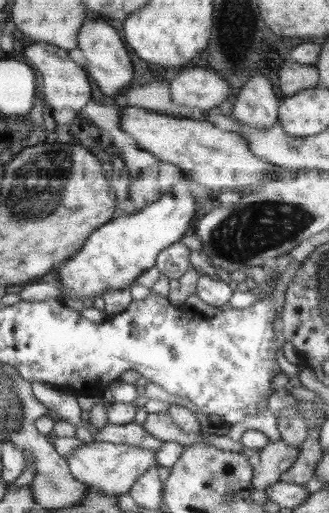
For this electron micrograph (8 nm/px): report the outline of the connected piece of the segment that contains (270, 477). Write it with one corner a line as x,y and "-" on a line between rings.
283,440
269,442
257,452
253,461
254,489
265,490
265,487
280,481
280,475
287,471
299,455
299,447
289,447

